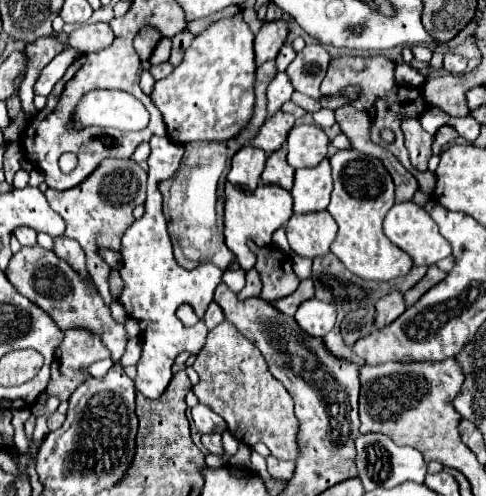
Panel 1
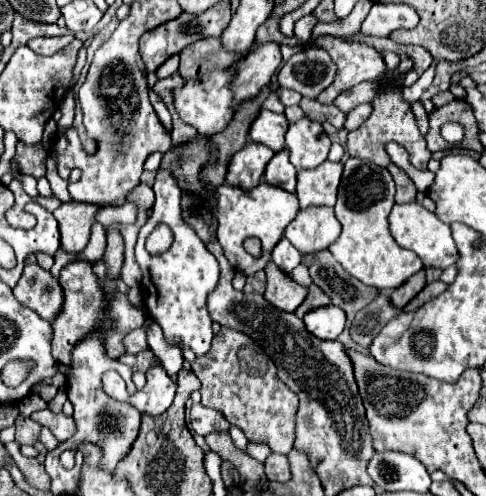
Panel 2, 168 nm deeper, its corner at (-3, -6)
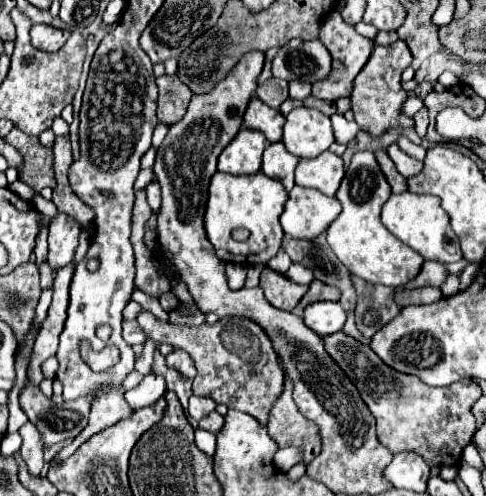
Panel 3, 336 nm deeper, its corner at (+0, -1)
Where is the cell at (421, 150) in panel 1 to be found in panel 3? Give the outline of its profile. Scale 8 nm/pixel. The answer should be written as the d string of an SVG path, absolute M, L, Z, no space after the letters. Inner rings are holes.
M397 39L391 45L375 45L365 69L355 77L353 81L353 93L351 93L351 111L355 113L355 121L373 137L381 135L389 127L411 127L413 119L401 115L401 105L407 99L407 93L401 87L401 73L411 65L413 57L409 47Z

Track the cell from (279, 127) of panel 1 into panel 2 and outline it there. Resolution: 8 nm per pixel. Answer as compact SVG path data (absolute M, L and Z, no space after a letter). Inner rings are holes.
M270 110L260 112L260 116L252 122L250 140L268 146L272 152L284 150L284 134L288 130L290 122L284 114L274 114Z

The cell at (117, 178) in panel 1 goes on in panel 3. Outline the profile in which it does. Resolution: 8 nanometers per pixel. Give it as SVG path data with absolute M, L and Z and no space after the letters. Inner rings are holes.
M59 213L59 217L55 221L51 221L49 253L47 253L45 263L53 271L57 271L73 261L73 253L75 253L75 247L79 241L79 231L81 231L81 225L63 213Z

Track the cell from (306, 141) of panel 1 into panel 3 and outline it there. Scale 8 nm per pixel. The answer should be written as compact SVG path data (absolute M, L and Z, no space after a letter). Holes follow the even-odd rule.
M297 107L285 119L283 143L299 159L317 157L335 141L329 117L317 109Z

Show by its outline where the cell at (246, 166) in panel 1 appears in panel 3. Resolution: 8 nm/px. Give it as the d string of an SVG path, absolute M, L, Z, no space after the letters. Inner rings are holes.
M243 127L219 155L217 169L233 175L257 173L261 169L263 149L265 149L265 135L261 135L261 131Z

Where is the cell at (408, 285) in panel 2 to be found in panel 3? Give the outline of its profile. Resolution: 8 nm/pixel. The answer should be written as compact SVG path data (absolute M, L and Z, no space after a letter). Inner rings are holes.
M425 261L421 273L419 273L413 281L409 281L409 283L405 285L405 289L417 289L417 287L427 287L427 285L441 287L441 285L445 283L447 275L449 275L449 271L447 271L447 267L445 267L443 263Z

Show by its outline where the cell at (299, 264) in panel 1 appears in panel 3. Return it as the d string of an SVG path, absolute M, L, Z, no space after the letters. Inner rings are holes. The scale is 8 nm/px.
M291 265L287 271L287 279L293 283L305 283L309 285L313 281L313 273L303 265Z

